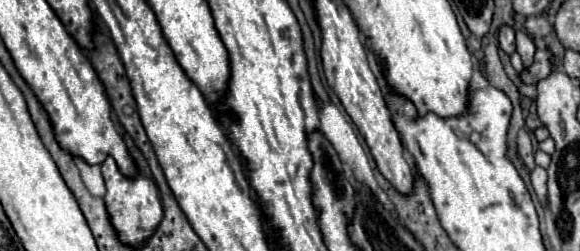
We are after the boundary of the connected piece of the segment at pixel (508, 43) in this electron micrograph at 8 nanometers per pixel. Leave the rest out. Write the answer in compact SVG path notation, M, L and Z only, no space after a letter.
M503 24L499 28L499 44L501 44L503 52L507 52L507 54L515 52L515 30L511 26Z

